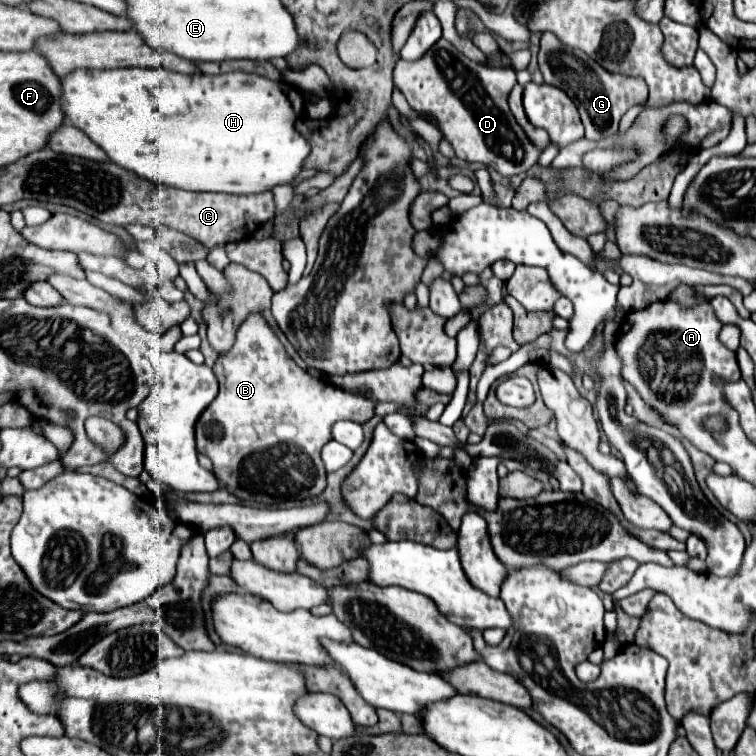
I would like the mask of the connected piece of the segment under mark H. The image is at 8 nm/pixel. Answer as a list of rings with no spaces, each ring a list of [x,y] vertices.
[[[126,68],[126,70],[78,70],[68,78],[62,78],[64,84],[64,114],[66,120],[84,130],[118,166],[136,172],[140,178],[146,178],[154,184],[174,186],[190,192],[224,192],[224,194],[260,194],[272,190],[278,184],[292,184],[296,176],[304,170],[304,162],[310,156],[310,144],[294,128],[294,122],[304,114],[304,96],[286,82],[272,82],[260,74],[246,72],[228,72],[220,76],[208,74],[180,74],[166,68]]]

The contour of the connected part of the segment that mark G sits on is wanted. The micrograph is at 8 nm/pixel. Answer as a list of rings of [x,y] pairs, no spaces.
[[[552,32],[542,34],[538,62],[540,62],[544,82],[550,86],[562,88],[574,100],[574,104],[580,112],[582,124],[586,128],[588,140],[602,140],[602,138],[614,136],[622,114],[626,114],[628,108],[646,102],[646,98],[648,98],[648,88],[646,88],[644,80],[624,78],[620,74],[606,72],[600,64],[596,64],[582,50],[564,46]]]

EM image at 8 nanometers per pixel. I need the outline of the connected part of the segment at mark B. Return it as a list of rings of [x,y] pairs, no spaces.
[[[252,314],[240,324],[236,344],[218,356],[214,372],[220,382],[220,392],[196,422],[196,444],[198,452],[212,460],[212,470],[220,486],[244,502],[274,506],[284,500],[306,500],[318,496],[326,488],[326,470],[320,460],[320,448],[332,438],[332,424],[344,418],[364,424],[374,416],[376,408],[368,396],[348,392],[346,388],[314,378],[302,370],[286,354],[278,336],[260,314]]]

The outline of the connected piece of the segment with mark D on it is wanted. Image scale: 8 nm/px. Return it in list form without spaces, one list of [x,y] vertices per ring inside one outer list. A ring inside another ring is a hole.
[[[440,38],[420,60],[416,62],[400,60],[396,64],[394,86],[406,96],[412,110],[430,112],[438,120],[438,126],[442,128],[442,134],[452,144],[456,158],[466,162],[482,162],[502,176],[526,172],[536,164],[540,150],[526,138],[524,130],[518,126],[518,122],[514,120],[508,108],[508,92],[516,86],[516,72],[512,68],[474,62],[468,56],[464,56],[452,42]]]

